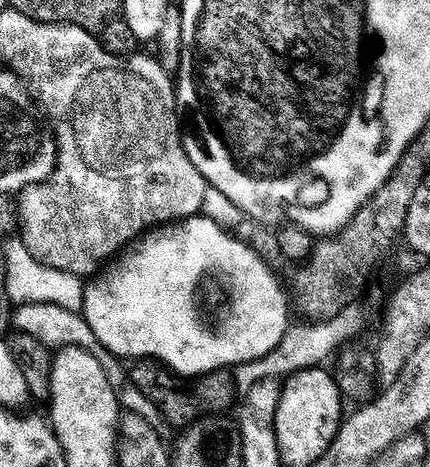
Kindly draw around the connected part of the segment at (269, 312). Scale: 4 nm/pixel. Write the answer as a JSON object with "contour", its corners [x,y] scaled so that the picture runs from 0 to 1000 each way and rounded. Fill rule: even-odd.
{"contour":[[[447,465],[372,482],[316,510],[293,542],[242,570],[200,608],[188,672],[207,704],[226,713],[226,730],[279,771],[365,769],[400,797],[444,803],[435,807],[537,790],[528,786],[547,790],[619,764],[672,707],[672,636],[649,617],[614,552],[563,510],[542,505],[491,469]]]}

